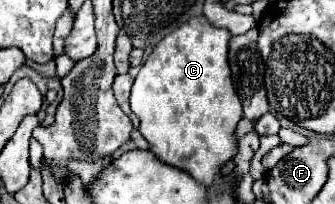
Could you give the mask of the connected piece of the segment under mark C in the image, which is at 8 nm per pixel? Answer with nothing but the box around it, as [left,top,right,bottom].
[130,16,242,188]

